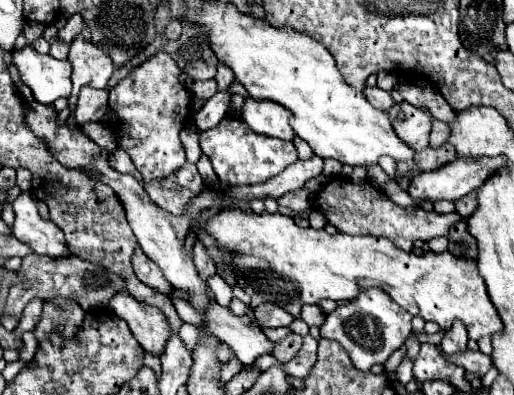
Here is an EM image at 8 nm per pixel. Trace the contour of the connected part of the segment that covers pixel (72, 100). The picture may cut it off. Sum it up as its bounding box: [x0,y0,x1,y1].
[68,38,114,108]

